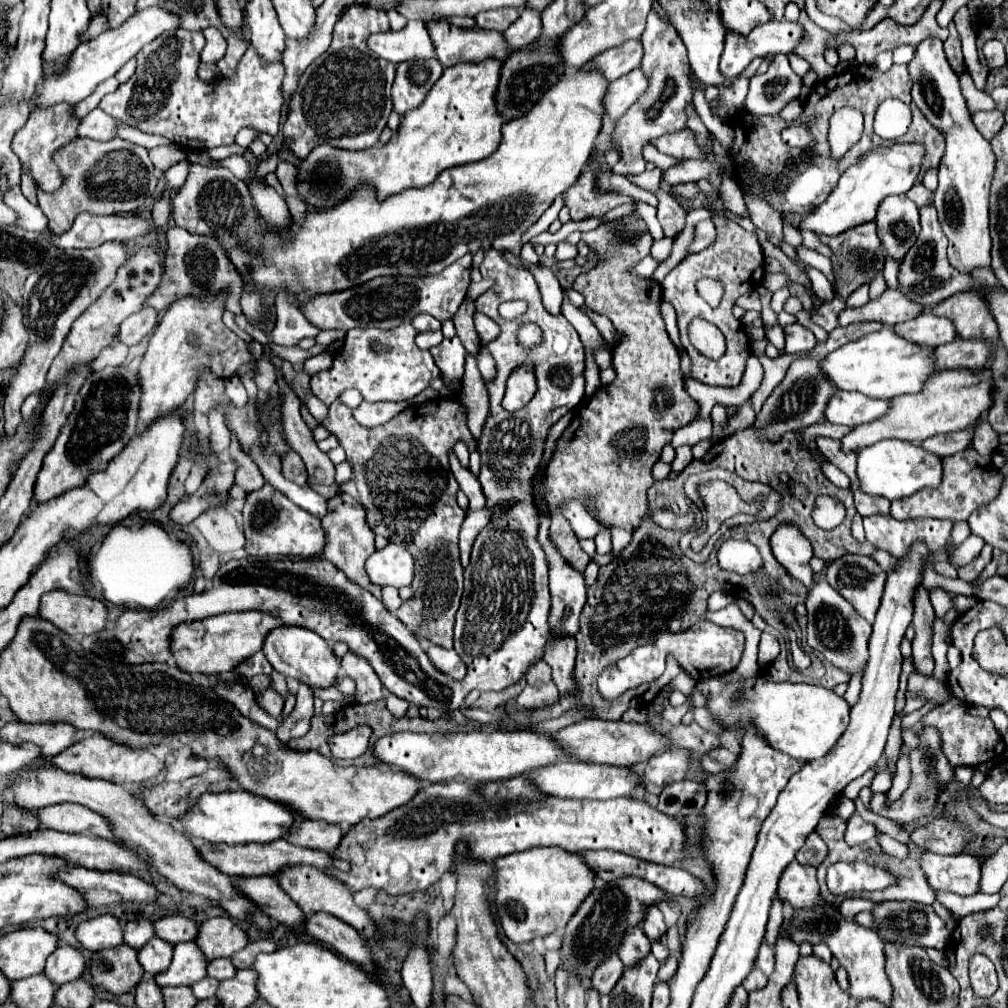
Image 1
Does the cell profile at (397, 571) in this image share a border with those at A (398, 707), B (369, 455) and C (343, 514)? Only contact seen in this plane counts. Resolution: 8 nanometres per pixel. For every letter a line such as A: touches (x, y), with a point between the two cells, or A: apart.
A: apart
B: touches (410, 554)
C: touches (368, 575)

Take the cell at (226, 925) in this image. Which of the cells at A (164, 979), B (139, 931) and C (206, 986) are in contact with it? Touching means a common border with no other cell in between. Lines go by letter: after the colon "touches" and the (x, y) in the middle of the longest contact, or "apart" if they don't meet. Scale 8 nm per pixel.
A: touches (201, 950)
B: apart
C: apart

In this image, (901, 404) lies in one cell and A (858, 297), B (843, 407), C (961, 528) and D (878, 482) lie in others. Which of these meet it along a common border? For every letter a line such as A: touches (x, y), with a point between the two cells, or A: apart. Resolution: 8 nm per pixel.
A: apart
B: touches (874, 419)
C: apart
D: touches (889, 439)

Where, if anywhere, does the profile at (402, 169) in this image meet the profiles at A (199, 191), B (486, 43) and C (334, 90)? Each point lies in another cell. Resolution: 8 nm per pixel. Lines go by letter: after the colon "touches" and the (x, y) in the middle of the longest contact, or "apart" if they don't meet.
A: touches (410, 187)
B: touches (474, 62)
C: touches (338, 148)

